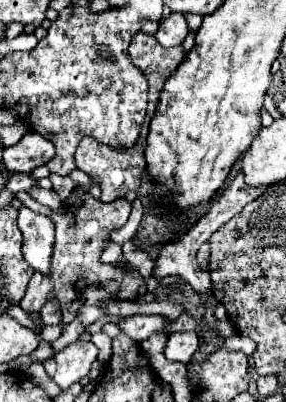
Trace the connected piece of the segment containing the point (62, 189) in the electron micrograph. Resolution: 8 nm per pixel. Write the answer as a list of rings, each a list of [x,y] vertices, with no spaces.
[[[51,173],[49,179],[52,182],[53,190],[61,197],[61,200],[66,200],[75,186],[74,181],[68,176],[63,177],[55,173]]]

